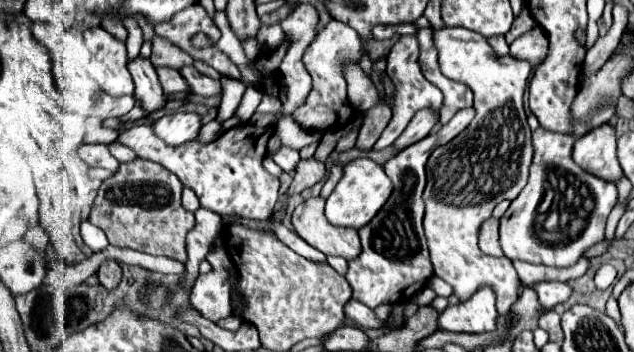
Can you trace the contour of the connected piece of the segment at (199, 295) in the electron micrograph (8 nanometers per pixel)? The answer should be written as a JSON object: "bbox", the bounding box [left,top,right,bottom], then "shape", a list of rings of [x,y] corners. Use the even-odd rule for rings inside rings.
{"bbox":[191,247,232,321],"shape":[[[217,247],[210,251],[206,260],[211,263],[212,271],[199,275],[191,291],[191,305],[207,319],[219,321],[231,317],[231,289],[229,274],[232,266],[230,254],[224,248]]]}

